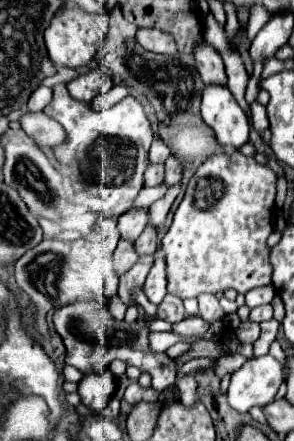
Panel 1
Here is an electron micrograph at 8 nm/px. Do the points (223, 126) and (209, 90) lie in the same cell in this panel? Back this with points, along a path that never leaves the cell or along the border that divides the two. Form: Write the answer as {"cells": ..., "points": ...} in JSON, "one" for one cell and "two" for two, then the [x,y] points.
{"cells":"one","points":[[225,103]]}

